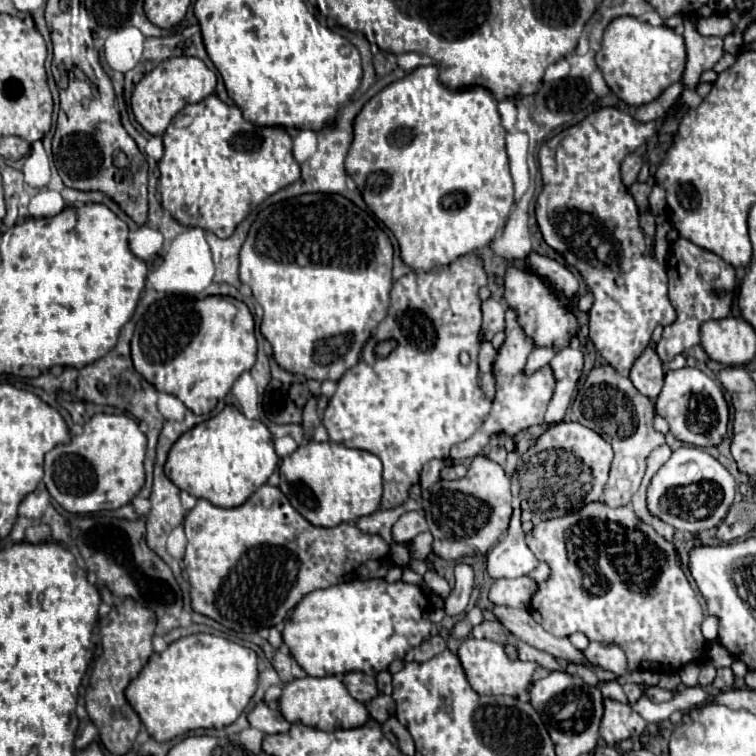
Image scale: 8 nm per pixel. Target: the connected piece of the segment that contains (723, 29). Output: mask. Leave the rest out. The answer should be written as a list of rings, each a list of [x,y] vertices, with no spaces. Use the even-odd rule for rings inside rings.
[[[711,15],[707,19],[699,19],[697,23],[697,31],[701,35],[717,35],[717,37],[725,37],[735,29],[735,23],[729,15]]]

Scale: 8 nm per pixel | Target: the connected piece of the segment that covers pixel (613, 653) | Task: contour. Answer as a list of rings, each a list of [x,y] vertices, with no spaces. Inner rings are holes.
[[[591,641],[587,645],[587,649],[583,649],[583,655],[585,655],[585,661],[591,663],[591,665],[595,665],[595,667],[601,667],[605,671],[611,671],[611,673],[615,673],[619,677],[627,675],[627,659],[625,659],[625,653],[615,643],[603,645],[603,643]]]

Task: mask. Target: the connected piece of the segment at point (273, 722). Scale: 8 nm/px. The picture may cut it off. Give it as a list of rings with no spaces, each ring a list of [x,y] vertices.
[[[265,703],[255,705],[255,709],[249,713],[249,723],[251,723],[251,727],[255,727],[255,729],[267,733],[267,735],[283,733],[291,727],[279,711],[269,709]]]

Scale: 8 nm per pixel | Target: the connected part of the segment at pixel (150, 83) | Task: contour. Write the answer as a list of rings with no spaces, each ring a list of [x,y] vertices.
[[[171,57],[147,73],[133,91],[131,109],[139,125],[151,135],[163,135],[171,119],[189,103],[199,103],[215,93],[215,73],[197,57]]]

